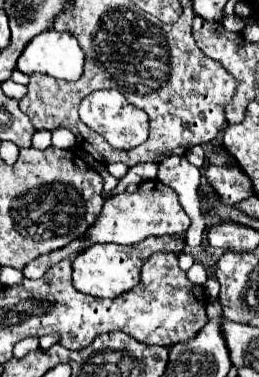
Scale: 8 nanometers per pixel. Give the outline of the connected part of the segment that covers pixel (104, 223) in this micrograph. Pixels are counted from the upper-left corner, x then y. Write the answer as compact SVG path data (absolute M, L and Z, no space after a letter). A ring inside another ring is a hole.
M145 181L133 193L121 193L105 201L97 221L85 233L85 249L93 243L117 243L117 245L135 245L151 235L175 235L185 233L189 227L189 217L177 201L177 195L171 187L161 181Z

